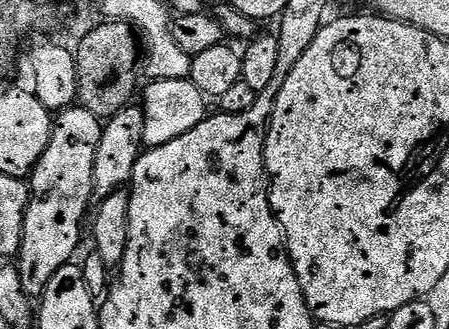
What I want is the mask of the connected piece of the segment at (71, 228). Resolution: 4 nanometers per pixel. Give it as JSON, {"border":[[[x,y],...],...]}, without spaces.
{"border":[[[73,105],[55,116],[50,141],[30,176],[28,208],[18,256],[22,287],[31,297],[43,295],[50,277],[77,258],[80,234],[83,231],[85,234],[86,220],[94,203],[94,157],[103,132],[104,123],[85,107]]]}

